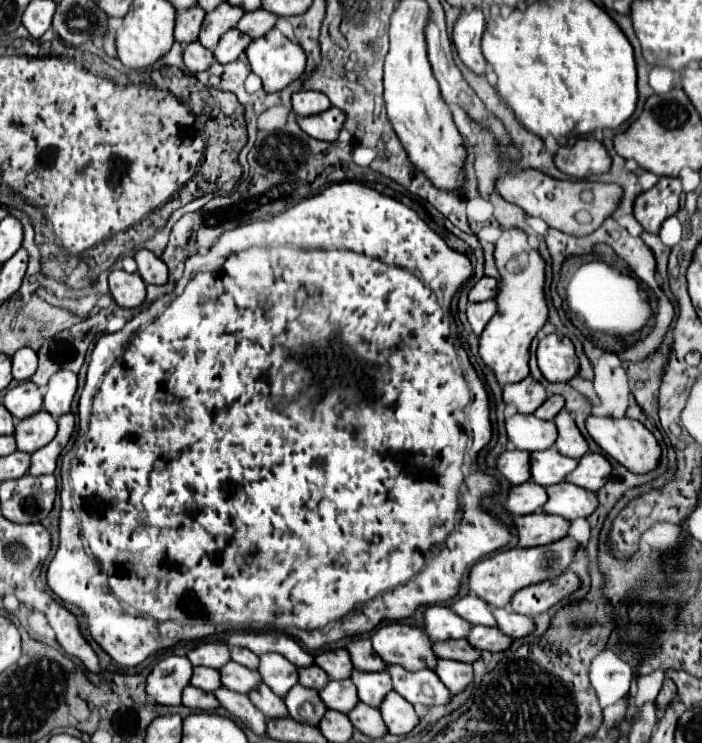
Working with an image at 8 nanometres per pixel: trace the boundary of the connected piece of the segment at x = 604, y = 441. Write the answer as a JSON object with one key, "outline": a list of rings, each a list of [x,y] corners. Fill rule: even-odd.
{"outline":[[[591,415],[587,419],[587,431],[593,437],[593,441],[615,461],[619,461],[621,465],[625,465],[631,473],[635,475],[645,475],[651,473],[653,469],[657,469],[659,459],[661,459],[661,447],[657,443],[657,439],[653,437],[653,433],[641,425],[635,419],[607,419],[607,417],[597,417]]]}

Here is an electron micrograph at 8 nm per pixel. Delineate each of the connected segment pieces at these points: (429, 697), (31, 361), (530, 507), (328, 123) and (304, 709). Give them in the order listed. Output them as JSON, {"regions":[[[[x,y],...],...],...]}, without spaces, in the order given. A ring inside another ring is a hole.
{"regions":[[[[389,665],[387,671],[391,673],[393,689],[413,705],[447,705],[453,699],[435,671],[425,669],[411,673],[393,665]]],[[[23,347],[21,351],[17,351],[11,357],[11,361],[13,361],[13,377],[17,381],[27,381],[37,371],[37,353],[29,347]]],[[[527,481],[523,485],[515,485],[505,501],[505,509],[509,509],[513,515],[529,515],[539,511],[547,503],[547,491],[545,487]]],[[[331,107],[321,115],[299,119],[299,127],[313,139],[321,139],[321,141],[337,141],[343,123],[345,123],[345,113],[337,107]]],[[[295,685],[287,697],[285,697],[285,705],[289,709],[289,717],[299,721],[299,723],[309,723],[313,727],[319,725],[319,721],[323,719],[327,705],[321,701],[319,693],[301,685]]]]}

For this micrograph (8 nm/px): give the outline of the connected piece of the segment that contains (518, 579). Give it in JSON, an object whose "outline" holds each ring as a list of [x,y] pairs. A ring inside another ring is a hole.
{"outline":[[[563,537],[555,543],[549,543],[545,547],[515,547],[507,551],[497,551],[495,555],[481,559],[473,565],[469,575],[469,589],[483,601],[487,601],[491,607],[507,607],[511,603],[511,597],[529,585],[541,583],[541,581],[553,581],[565,573],[565,569],[573,563],[575,549],[579,547],[579,541],[573,537]]]}

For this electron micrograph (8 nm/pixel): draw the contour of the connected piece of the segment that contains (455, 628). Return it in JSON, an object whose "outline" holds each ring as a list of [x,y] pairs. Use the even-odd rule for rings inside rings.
{"outline":[[[443,605],[427,607],[425,611],[425,631],[431,641],[445,641],[445,639],[465,639],[471,631],[471,623],[461,619],[457,613],[449,611]]]}

